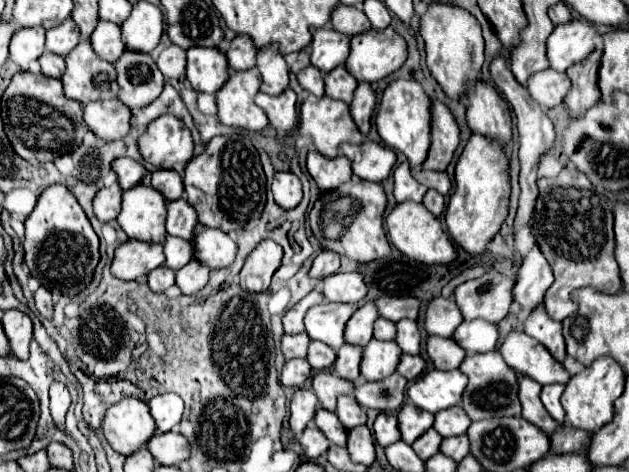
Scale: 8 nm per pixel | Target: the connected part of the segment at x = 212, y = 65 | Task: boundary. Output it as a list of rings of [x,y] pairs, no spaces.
[[[217,48],[187,50],[187,80],[197,92],[215,94],[229,78],[227,56]]]

